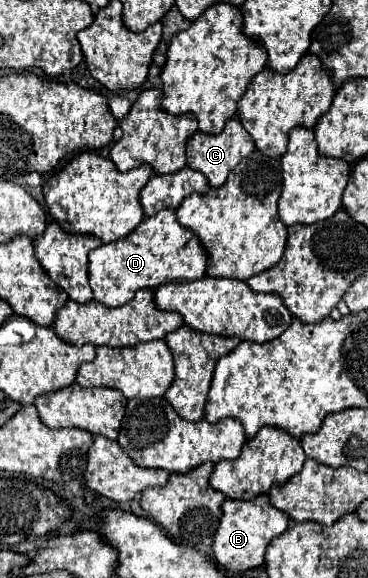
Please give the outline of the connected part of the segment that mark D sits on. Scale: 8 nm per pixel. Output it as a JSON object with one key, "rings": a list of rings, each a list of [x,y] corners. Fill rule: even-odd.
{"rings":[[[172,209],[158,211],[146,217],[128,237],[106,243],[90,253],[88,279],[92,287],[92,299],[106,307],[126,305],[138,289],[156,289],[164,283],[188,283],[204,277],[206,251],[194,233],[176,221]]]}

